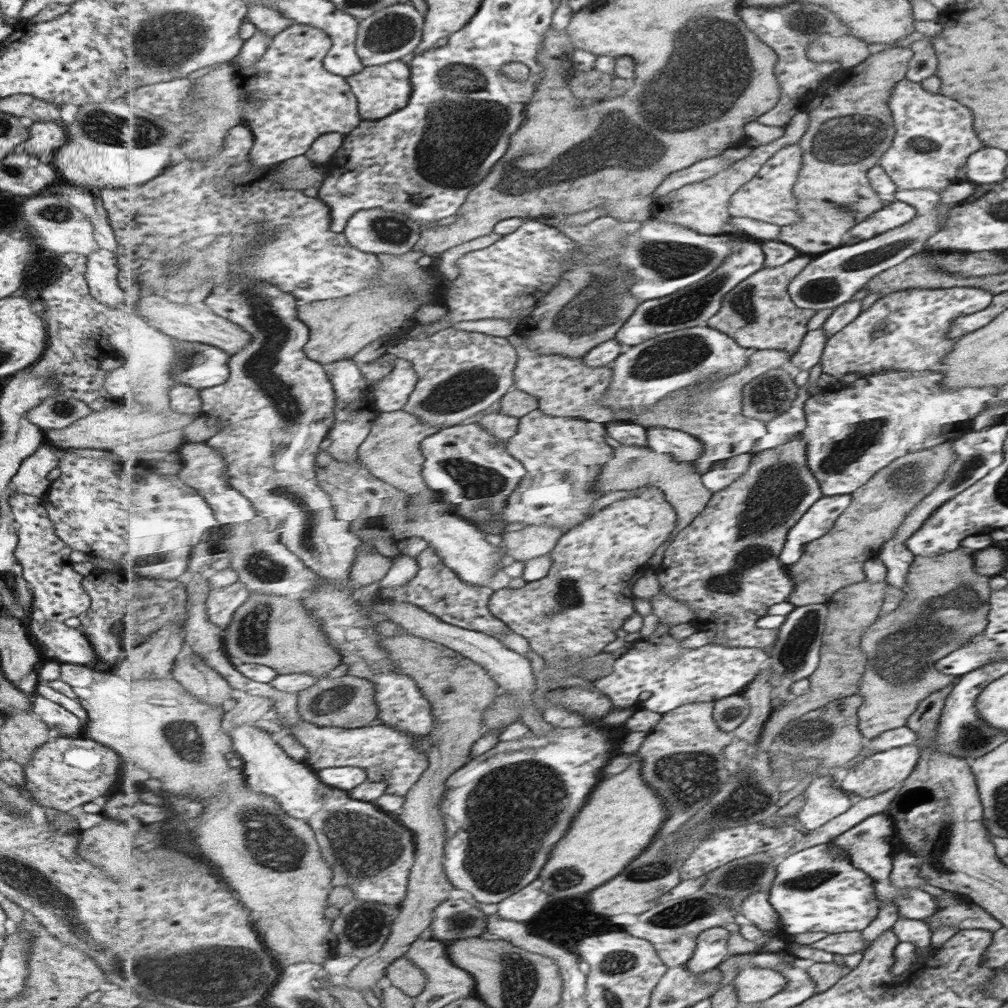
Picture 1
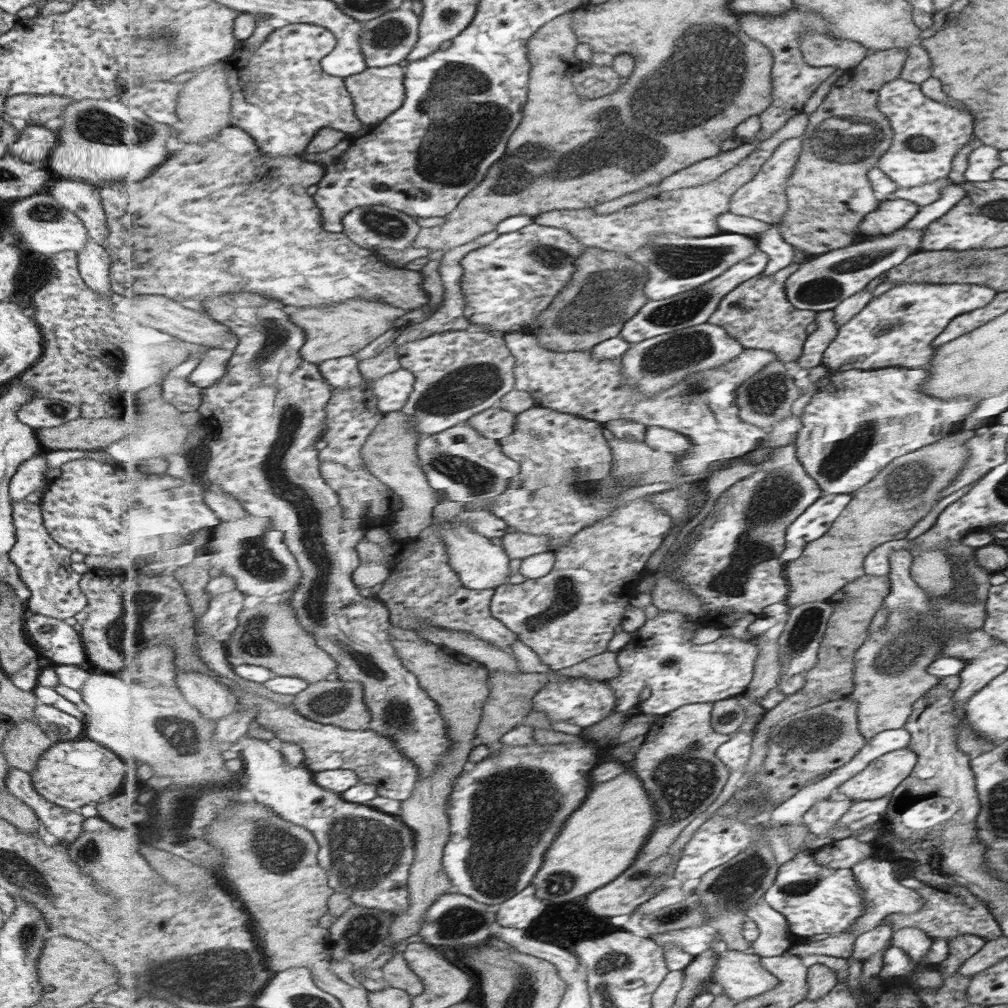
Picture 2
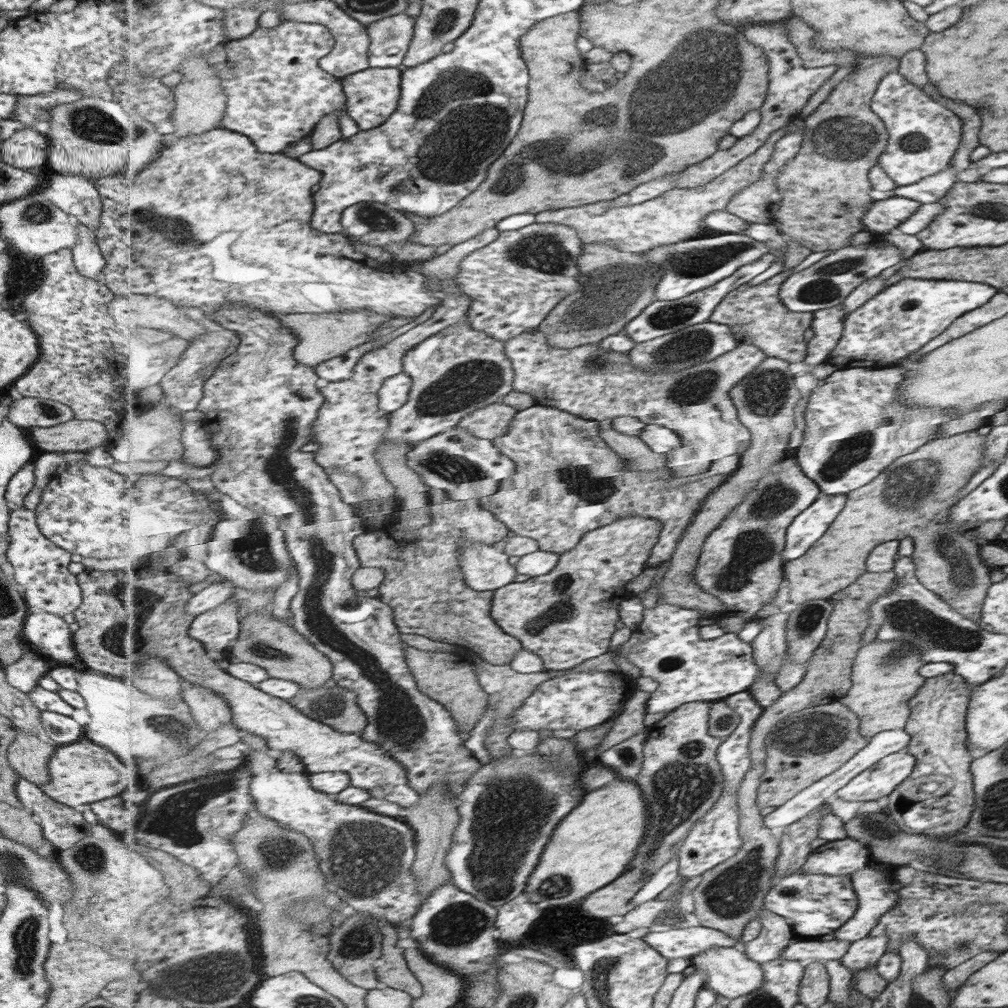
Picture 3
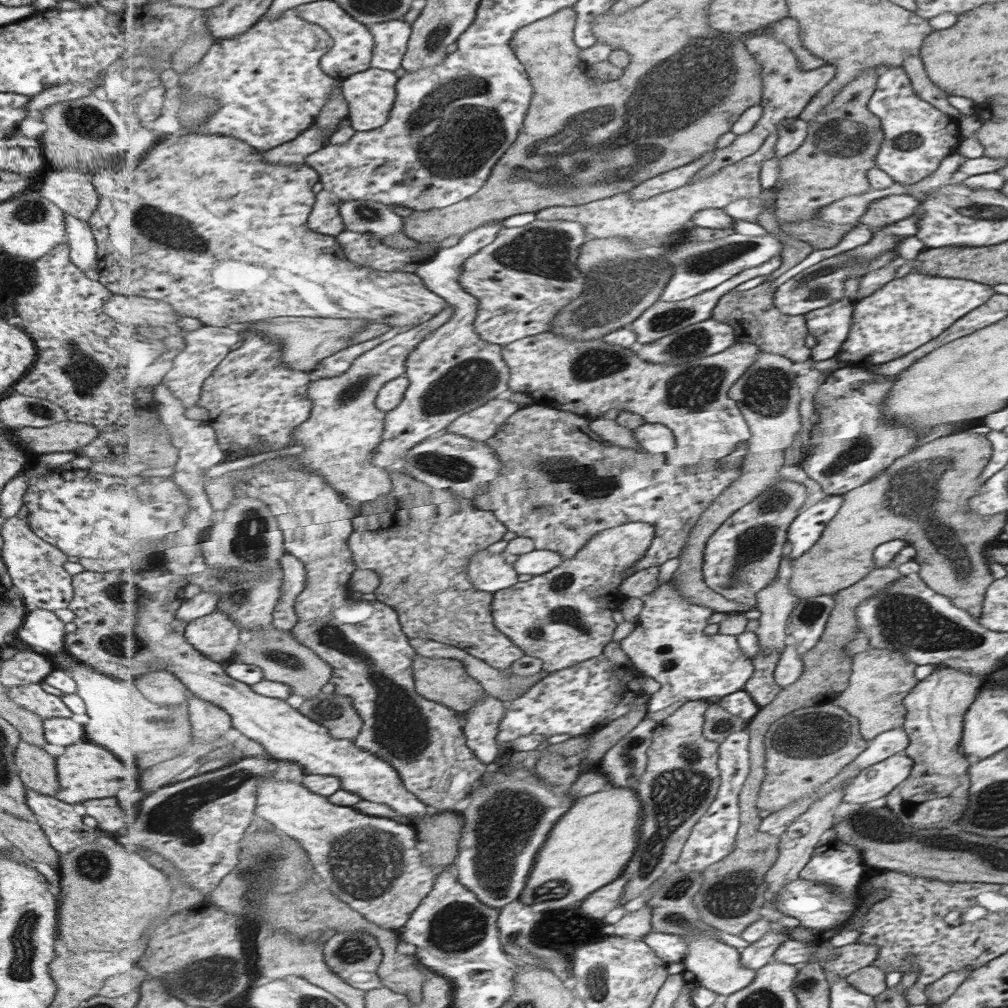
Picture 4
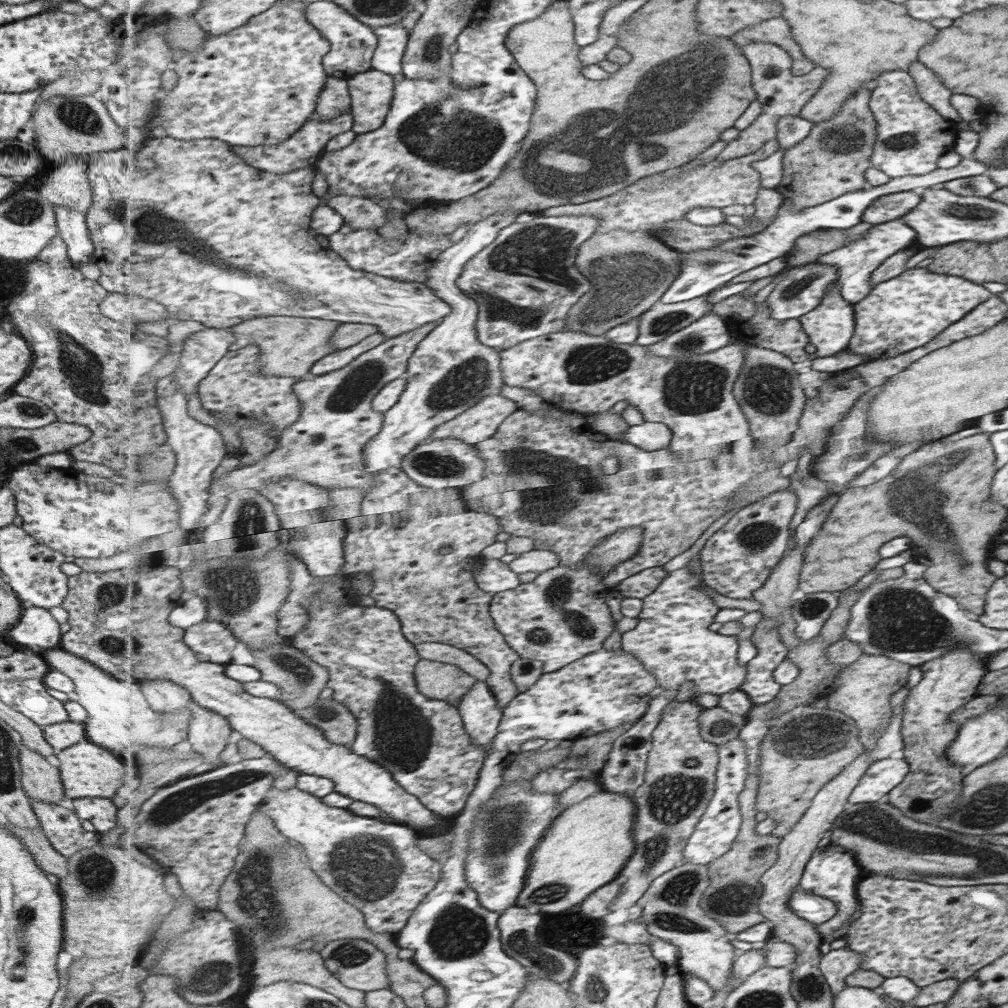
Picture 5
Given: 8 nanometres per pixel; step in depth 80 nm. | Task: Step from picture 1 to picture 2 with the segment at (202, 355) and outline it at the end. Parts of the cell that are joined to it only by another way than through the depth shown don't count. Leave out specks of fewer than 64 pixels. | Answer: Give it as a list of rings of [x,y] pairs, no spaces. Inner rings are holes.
[[[235,346],[207,349],[188,380],[199,388],[209,388],[217,384],[228,373],[228,364],[234,351]]]

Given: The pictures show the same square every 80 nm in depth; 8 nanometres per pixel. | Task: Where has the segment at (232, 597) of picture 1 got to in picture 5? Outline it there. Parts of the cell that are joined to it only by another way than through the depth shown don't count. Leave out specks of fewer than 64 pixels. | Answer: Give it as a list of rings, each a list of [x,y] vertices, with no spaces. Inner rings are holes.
[[[209,619],[189,627],[184,634],[184,642],[199,659],[224,665],[236,661],[238,641],[224,622]]]

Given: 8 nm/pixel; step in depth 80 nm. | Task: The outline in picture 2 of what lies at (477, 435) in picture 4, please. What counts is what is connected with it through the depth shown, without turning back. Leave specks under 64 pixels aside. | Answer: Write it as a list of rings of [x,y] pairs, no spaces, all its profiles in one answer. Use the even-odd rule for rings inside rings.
[[[498,405],[472,416],[465,424],[480,431],[485,438],[501,442],[503,438],[511,437],[515,432],[517,417],[515,413]]]

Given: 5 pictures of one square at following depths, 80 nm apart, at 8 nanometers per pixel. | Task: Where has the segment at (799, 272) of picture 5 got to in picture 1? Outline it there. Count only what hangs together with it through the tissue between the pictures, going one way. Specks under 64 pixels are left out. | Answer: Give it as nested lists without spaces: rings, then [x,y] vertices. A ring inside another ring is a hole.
[[[898,189],[893,195],[897,200],[915,207],[916,216],[907,224],[881,233],[877,237],[835,247],[833,250],[817,254],[817,258],[813,256],[804,270],[790,281],[789,294],[796,307],[816,312],[817,310],[833,309],[846,302],[876,274],[899,265],[913,254],[922,252],[921,248],[924,248],[928,238],[940,229],[953,210],[940,203],[940,194],[931,190]]]

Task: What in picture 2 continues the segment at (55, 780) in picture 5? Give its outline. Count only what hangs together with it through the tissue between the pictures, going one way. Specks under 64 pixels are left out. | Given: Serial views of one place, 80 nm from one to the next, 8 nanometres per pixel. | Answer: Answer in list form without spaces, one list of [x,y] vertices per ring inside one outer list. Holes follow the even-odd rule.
[[[37,722],[12,723],[3,737],[2,753],[9,767],[27,774],[35,768],[40,754],[47,750],[53,740]]]

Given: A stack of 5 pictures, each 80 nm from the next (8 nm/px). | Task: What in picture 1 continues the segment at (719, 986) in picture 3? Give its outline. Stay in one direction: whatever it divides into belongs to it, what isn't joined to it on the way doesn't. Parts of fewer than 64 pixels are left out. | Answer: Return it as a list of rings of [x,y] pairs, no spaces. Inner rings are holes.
[[[752,954],[731,955],[728,963],[738,964],[739,968],[735,979],[732,981],[737,988],[737,998],[742,1005],[753,1005],[755,1003],[769,1001],[783,991],[789,979],[775,969],[758,968],[752,965]]]

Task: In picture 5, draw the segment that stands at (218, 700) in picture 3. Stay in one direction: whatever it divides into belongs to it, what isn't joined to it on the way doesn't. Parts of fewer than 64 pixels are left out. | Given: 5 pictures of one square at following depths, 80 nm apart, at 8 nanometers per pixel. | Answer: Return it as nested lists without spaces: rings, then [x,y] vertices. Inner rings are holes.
[[[195,700],[190,702],[188,708],[193,709],[187,739],[193,747],[192,754],[201,756],[205,762],[221,768],[223,762],[219,759],[219,754],[225,750],[227,738],[231,736],[234,728],[225,716],[202,707]]]

